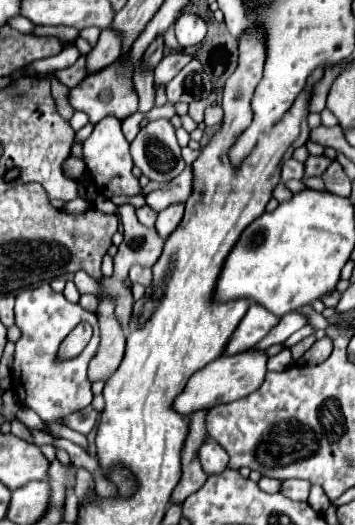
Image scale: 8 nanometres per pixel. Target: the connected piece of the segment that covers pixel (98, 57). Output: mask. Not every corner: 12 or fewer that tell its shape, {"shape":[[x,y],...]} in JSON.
{"shape":[[104,29],[88,53],[88,73],[96,73],[122,55],[120,33]]}

